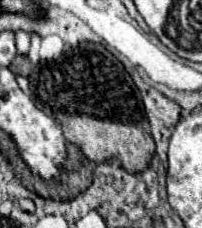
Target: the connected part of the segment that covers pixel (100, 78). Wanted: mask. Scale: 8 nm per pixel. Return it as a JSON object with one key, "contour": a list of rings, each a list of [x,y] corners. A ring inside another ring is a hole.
{"contour":[[[80,43],[56,61],[34,65],[28,79],[36,107],[54,117],[64,129],[64,137],[80,147],[90,161],[110,161],[116,157],[128,173],[146,169],[154,155],[154,141],[150,153],[150,123],[140,91],[110,51],[98,43]]]}

